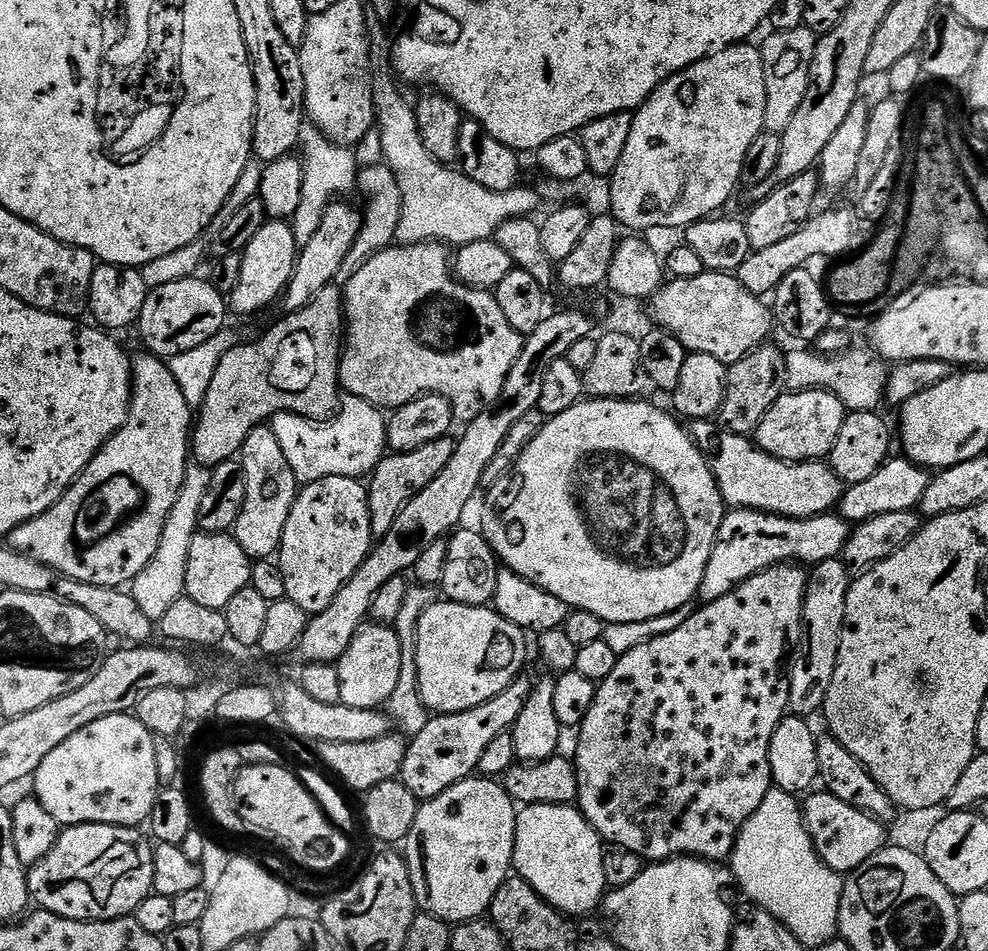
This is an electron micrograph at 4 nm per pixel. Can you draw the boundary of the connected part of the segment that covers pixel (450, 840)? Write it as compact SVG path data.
M492 778L463 780L417 807L414 826L402 844L402 855L408 862L410 882L420 912L428 912L455 926L465 924L467 920L481 919L491 909L494 894L498 894L502 882L513 871L517 811L517 805L503 783Z

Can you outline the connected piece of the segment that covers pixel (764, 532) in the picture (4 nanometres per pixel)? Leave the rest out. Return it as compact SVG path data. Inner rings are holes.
M749 508L729 511L716 535L716 545L710 554L706 574L702 578L702 586L698 593L699 599L707 602L722 598L754 574L765 572L767 568L775 568L777 564L795 562L801 566L815 566L824 560L835 560L843 553L849 531L849 525L836 514L811 516L805 520L791 520L788 516L771 516L769 512L755 512Z

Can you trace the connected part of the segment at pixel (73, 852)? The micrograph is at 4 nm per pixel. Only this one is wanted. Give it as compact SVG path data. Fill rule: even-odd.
M73 824L65 827L61 831L58 842L54 842L54 850L50 850L50 854L46 854L46 858L42 858L38 863L31 865L28 868L28 895L33 901L36 900L41 909L45 912L53 912L67 920L119 920L121 918L128 918L135 913L136 908L148 896L153 895L154 889L152 883L154 882L154 858L152 857L154 848L150 843L148 845L149 837L143 836L140 833L139 827L134 828L119 828L118 826L110 826L109 824Z

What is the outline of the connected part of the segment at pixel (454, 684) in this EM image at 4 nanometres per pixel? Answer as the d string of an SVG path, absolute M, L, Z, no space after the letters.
M437 600L437 604L436 601L429 603L416 627L418 690L429 713L465 712L502 694L502 690L506 690L506 686L510 686L523 673L520 671L523 670L524 659L528 656L528 644L524 641L526 633L524 629L502 618L495 607L475 608L453 600Z

